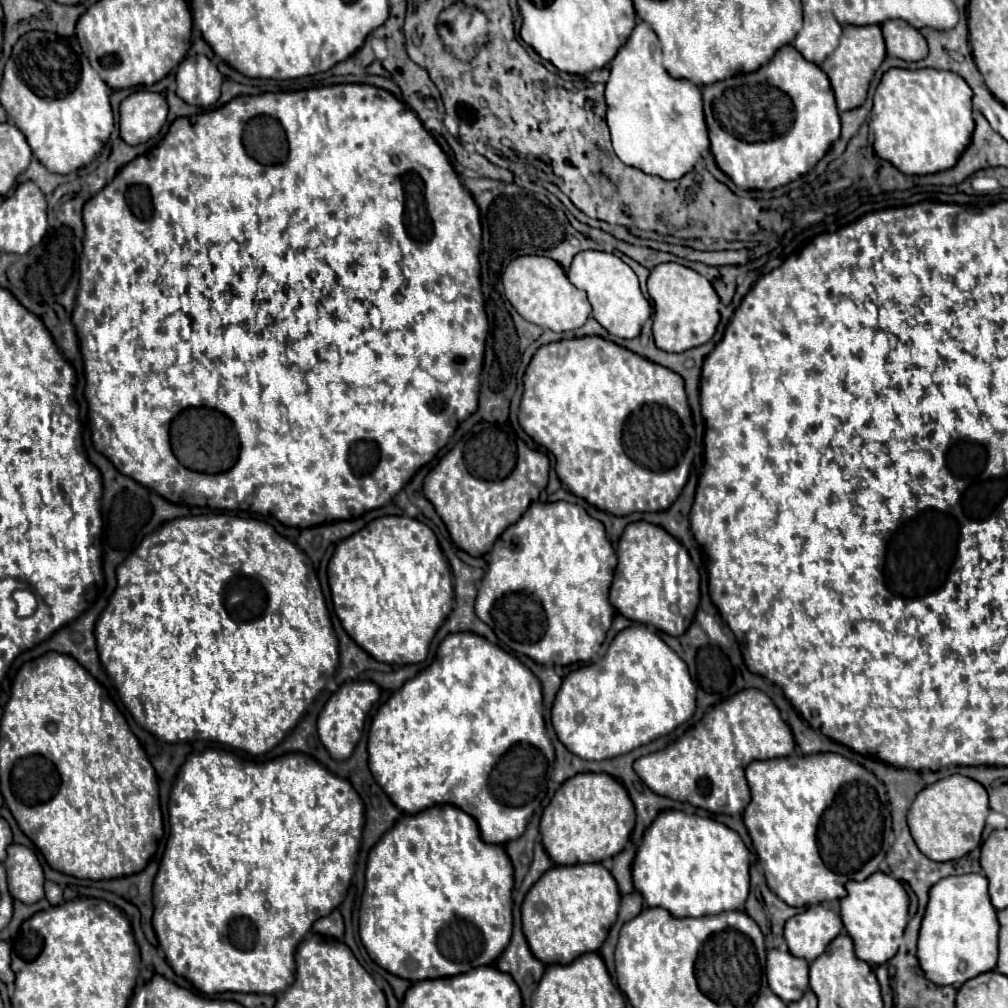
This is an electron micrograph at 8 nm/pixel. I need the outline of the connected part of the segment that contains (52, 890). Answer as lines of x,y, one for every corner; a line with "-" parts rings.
45,881
45,897
49,899
51,905
59,905
63,901
63,891
57,883
53,881

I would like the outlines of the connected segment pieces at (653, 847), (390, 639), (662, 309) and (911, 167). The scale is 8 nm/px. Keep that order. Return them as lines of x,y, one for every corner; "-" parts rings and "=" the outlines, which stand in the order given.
661,811
647,827
633,861
633,885
649,907
665,907
675,917
741,911
749,895
749,849
727,825
683,811
=
385,515
337,543
327,567
335,613
347,635
373,659
395,665
421,663
435,631
451,613
451,567
435,533
407,515
=
661,263
651,271
647,291
655,307
653,335
657,347
669,353
681,353
703,345
713,337
719,325
719,295
703,275
679,263
=
889,69
873,97
871,117
868,121
869,134
873,137
875,153
893,163
905,175
927,175
953,167
973,135
973,117
971,117
971,97
973,91
953,71
937,71
937,69

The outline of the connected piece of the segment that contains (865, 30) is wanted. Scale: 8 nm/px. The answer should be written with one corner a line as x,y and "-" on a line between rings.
845,25
843,27
843,37
841,37
839,47
821,65
821,69
827,73
831,81
839,111
849,111
865,103
869,81
873,79
883,59
885,59
885,41
883,41
883,33
879,25
865,25
865,27

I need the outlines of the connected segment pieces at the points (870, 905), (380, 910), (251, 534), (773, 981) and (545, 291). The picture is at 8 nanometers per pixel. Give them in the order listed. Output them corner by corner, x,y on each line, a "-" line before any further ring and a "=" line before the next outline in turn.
875,871
865,881
853,881
845,887
847,897
841,899
841,919
855,943
855,955
869,965
889,961
899,949
909,915
909,895
903,883
883,871
=
433,805
427,807
425,811
419,811
415,815
403,815
379,841
377,845
369,851
367,857
367,873
365,873
365,891
363,891
363,899
361,899
361,909
359,909
359,935
361,935
361,943
365,945
369,957
381,965
383,969
387,969
389,973
409,979
409,981
421,981
421,979
437,979
437,977
445,977
445,975
457,975
457,973
465,973
473,967
481,967
481,965
491,965
495,963
495,959
503,953
503,949
509,943
511,937
511,927
513,927
513,915
511,915
511,891
513,891
513,863
507,855
507,851
501,845
491,845
485,843
481,839
479,827
475,823
475,819
471,815
467,815
465,811
461,811
455,805
=
225,512
177,517
169,523
163,523
157,531
153,531
153,535
147,535
139,547
117,567
117,587
95,625
95,639
101,665
113,679
123,705
143,729
165,743
203,739
231,745
251,755
267,753
287,735
289,729
297,725
299,717
339,665
339,643
333,633
329,611
325,607
311,559
297,545
279,535
269,523
241,519
=
771,949
767,953
767,981
785,1003
797,1001
809,987
809,963
785,949
=
521,255
513,259
503,273
503,287
507,299
517,309
517,313
523,319
545,329
553,331
577,329
587,321
591,313
591,303
587,295
567,279
563,267
557,261
545,255

